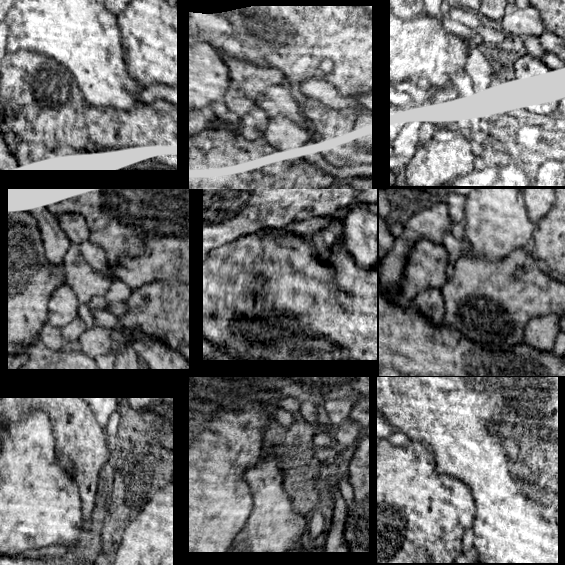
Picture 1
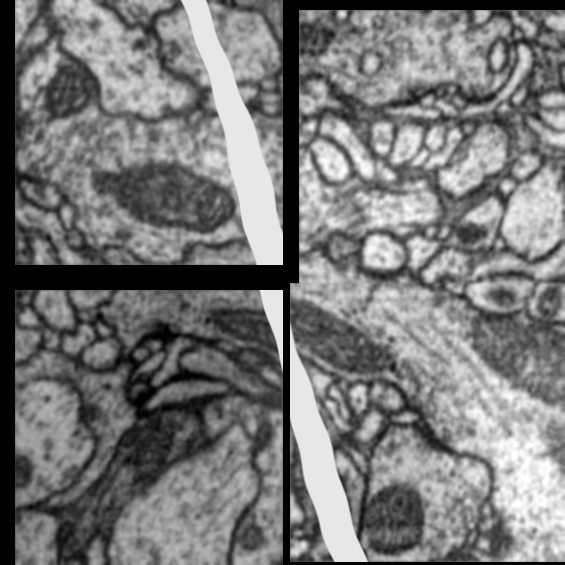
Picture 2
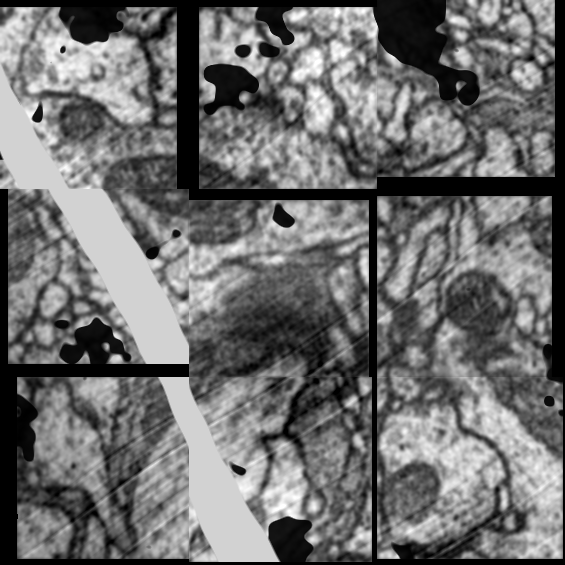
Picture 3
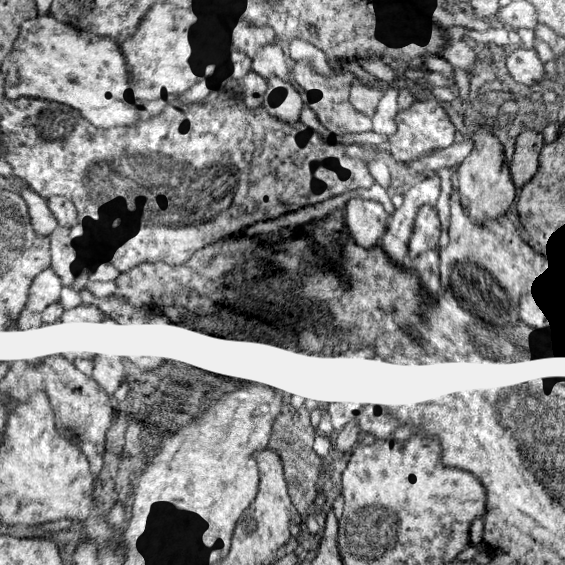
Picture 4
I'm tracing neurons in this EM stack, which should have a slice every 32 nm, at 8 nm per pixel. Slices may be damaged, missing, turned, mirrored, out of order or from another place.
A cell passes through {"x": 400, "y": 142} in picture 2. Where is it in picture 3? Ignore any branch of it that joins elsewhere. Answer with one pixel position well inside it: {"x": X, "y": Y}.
{"x": 382, "y": 89}

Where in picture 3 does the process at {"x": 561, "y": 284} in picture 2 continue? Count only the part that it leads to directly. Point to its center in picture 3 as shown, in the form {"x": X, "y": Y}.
{"x": 525, "y": 315}

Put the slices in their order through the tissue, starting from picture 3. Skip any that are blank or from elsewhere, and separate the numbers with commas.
3, 4, 1, 2

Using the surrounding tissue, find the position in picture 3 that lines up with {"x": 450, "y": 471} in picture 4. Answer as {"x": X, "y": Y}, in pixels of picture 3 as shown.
{"x": 470, "y": 438}

